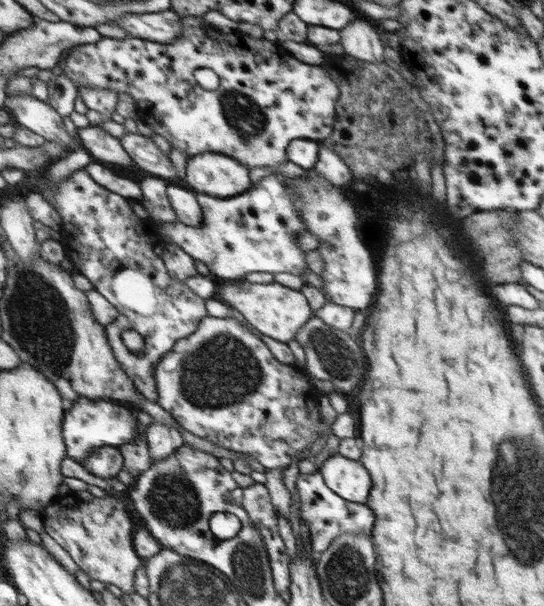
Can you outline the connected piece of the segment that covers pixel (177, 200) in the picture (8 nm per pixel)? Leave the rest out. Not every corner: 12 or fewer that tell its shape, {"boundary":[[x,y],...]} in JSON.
{"boundary":[[169,186],[171,203],[187,225],[202,226],[198,192]]}

